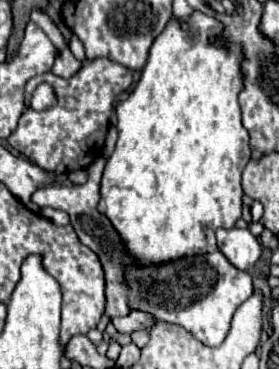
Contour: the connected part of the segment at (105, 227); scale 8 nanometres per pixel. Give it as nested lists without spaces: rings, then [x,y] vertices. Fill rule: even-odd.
[[[96,158],[88,166],[88,180],[80,186],[48,184],[32,194],[32,202],[40,208],[50,206],[70,216],[70,224],[80,242],[86,244],[102,262],[106,274],[106,314],[128,316],[132,310],[152,314],[158,322],[178,324],[206,346],[220,346],[230,330],[234,310],[252,294],[252,278],[248,272],[234,268],[226,256],[216,250],[204,256],[186,256],[162,264],[138,264],[126,250],[120,234],[110,220],[96,210],[100,198],[100,178],[104,158]]]

